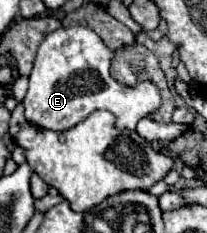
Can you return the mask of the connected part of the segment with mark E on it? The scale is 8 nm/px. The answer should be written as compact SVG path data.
M65 27L49 33L37 51L35 67L29 75L29 89L23 99L25 117L39 127L51 131L67 131L87 119L95 109L109 111L121 129L133 131L137 121L159 107L161 97L151 81L135 87L121 85L109 73L113 51L89 27Z

